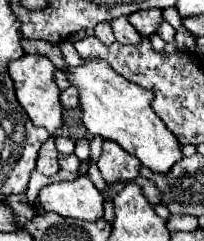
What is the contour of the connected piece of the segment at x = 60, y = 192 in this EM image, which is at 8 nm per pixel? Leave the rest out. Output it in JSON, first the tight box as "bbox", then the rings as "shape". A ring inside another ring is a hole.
{"bbox":[38,176,104,222],"shape":[[[80,176],[74,182],[48,184],[40,190],[38,200],[46,212],[56,212],[64,218],[96,222],[104,216],[102,194],[88,176]]]}

